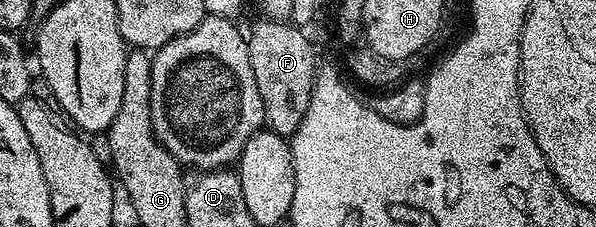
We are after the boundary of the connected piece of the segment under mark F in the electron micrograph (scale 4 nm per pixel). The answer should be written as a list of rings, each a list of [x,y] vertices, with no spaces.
[[[285,20],[265,21],[269,22],[255,23],[253,31],[247,34],[251,66],[255,72],[255,82],[259,84],[259,94],[263,96],[268,129],[274,134],[291,136],[299,128],[309,107],[313,79],[319,73],[317,58],[302,27]]]

